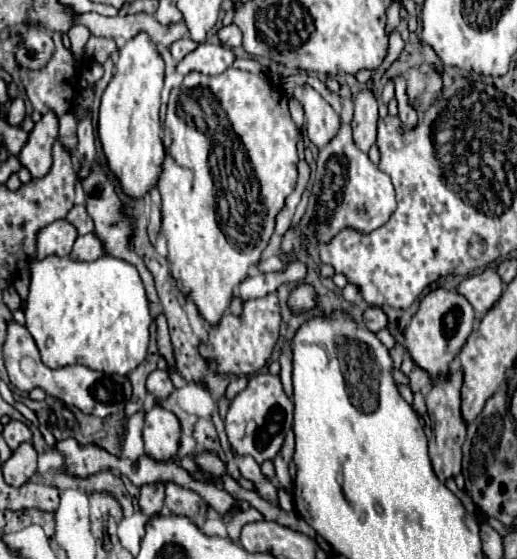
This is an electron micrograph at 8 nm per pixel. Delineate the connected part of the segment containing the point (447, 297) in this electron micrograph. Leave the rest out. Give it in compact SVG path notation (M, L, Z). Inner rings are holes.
M436 287L422 297L420 307L414 313L404 333L404 345L412 355L412 359L416 361L416 365L426 369L436 379L448 373L448 365L452 363L452 359L468 339L472 331L472 323L474 323L474 309L470 301L464 295L460 295L456 289Z

